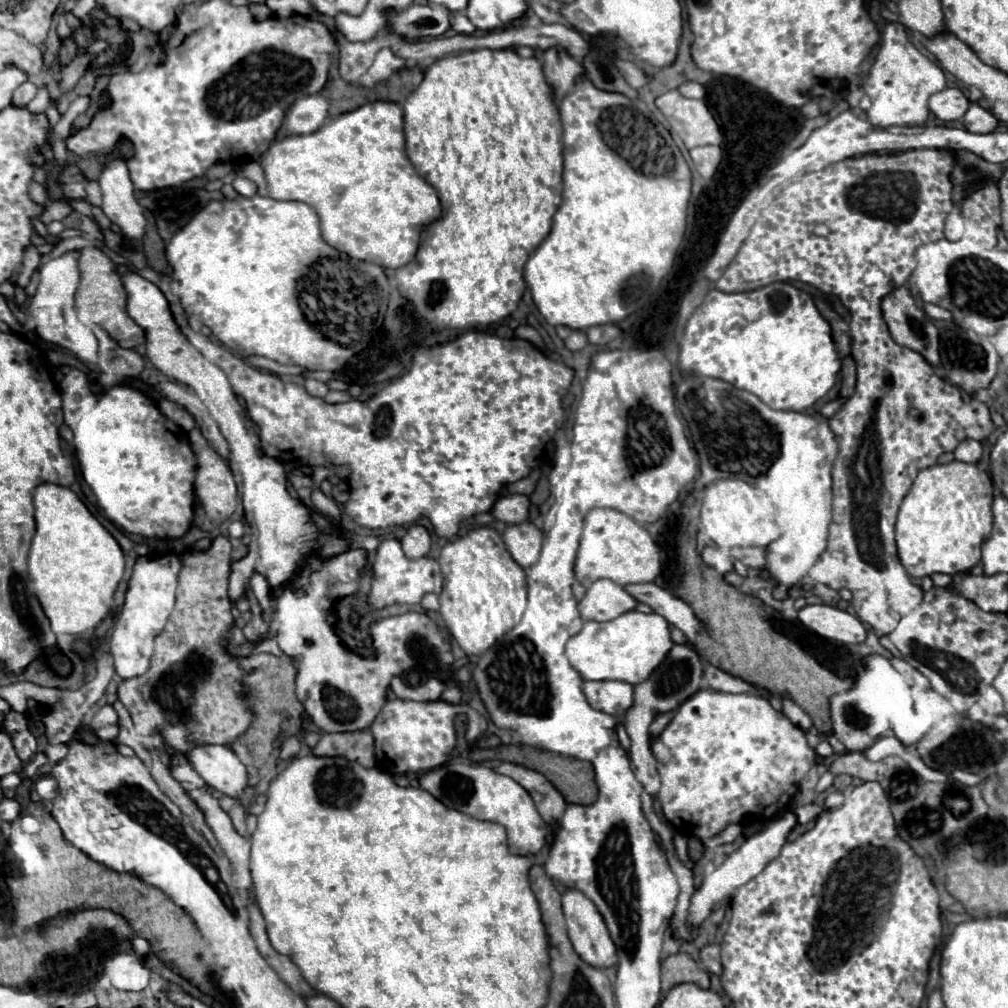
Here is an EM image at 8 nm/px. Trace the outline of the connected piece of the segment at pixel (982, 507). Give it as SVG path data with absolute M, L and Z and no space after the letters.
M953 460L949 464L937 464L921 470L911 490L903 498L897 516L897 526L895 526L899 560L905 566L905 570L913 578L931 576L935 572L949 574L949 576L969 572L981 560L981 544L989 540L993 532L991 506L993 506L993 484L987 472L981 470L977 464L965 464Z

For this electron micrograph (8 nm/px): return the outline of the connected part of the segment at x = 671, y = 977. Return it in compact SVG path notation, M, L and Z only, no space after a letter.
M685 952L673 954L665 958L661 964L661 986L663 990L669 990L675 986L675 982L693 982L701 988L709 988L709 972L699 968L699 964Z

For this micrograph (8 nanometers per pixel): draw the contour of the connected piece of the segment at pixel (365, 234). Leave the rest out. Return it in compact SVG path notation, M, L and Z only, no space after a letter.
M371 102L371 104L365 104L365 106L357 108L357 110L353 110L353 112L341 114L339 118L331 120L329 124L321 126L319 130L315 130L311 134L305 134L305 136L287 136L285 140L273 142L271 148L263 154L261 166L263 166L263 172L265 172L265 180L267 180L267 188L269 188L269 196L271 198L275 198L275 200L297 200L297 202L309 204L319 214L321 234L323 234L323 240L329 246L337 248L339 252L345 252L347 256L353 256L355 260L373 262L373 264L379 264L383 268L393 268L395 270L395 268L401 268L401 266L409 264L409 260L413 260L413 256L417 252L419 234L421 234L423 226L427 226L429 222L439 220L443 216L443 208L441 208L441 202L439 202L439 196L437 196L435 188L431 184L427 184L415 172L413 164L407 158L405 138L403 138L403 108L399 104L395 104L395 102Z

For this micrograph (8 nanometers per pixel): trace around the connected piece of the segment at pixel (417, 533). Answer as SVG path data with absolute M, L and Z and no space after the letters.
M411 526L401 540L401 546L403 546L403 552L409 560L419 560L429 554L431 536L423 526Z

